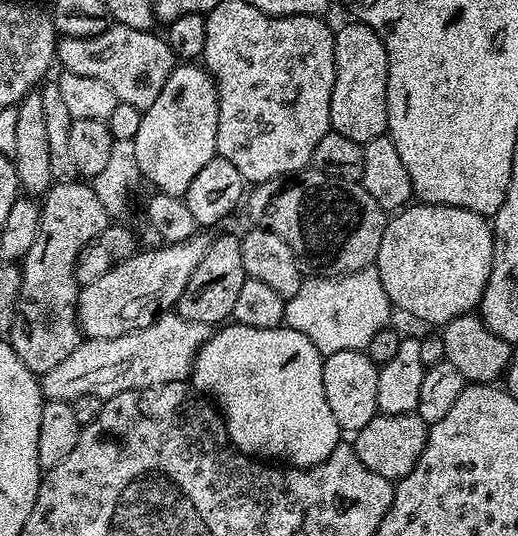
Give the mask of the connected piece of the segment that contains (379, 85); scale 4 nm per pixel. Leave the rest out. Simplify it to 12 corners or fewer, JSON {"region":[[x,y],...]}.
{"region":[[357,20],[337,27],[330,128],[387,133],[388,56]]}

